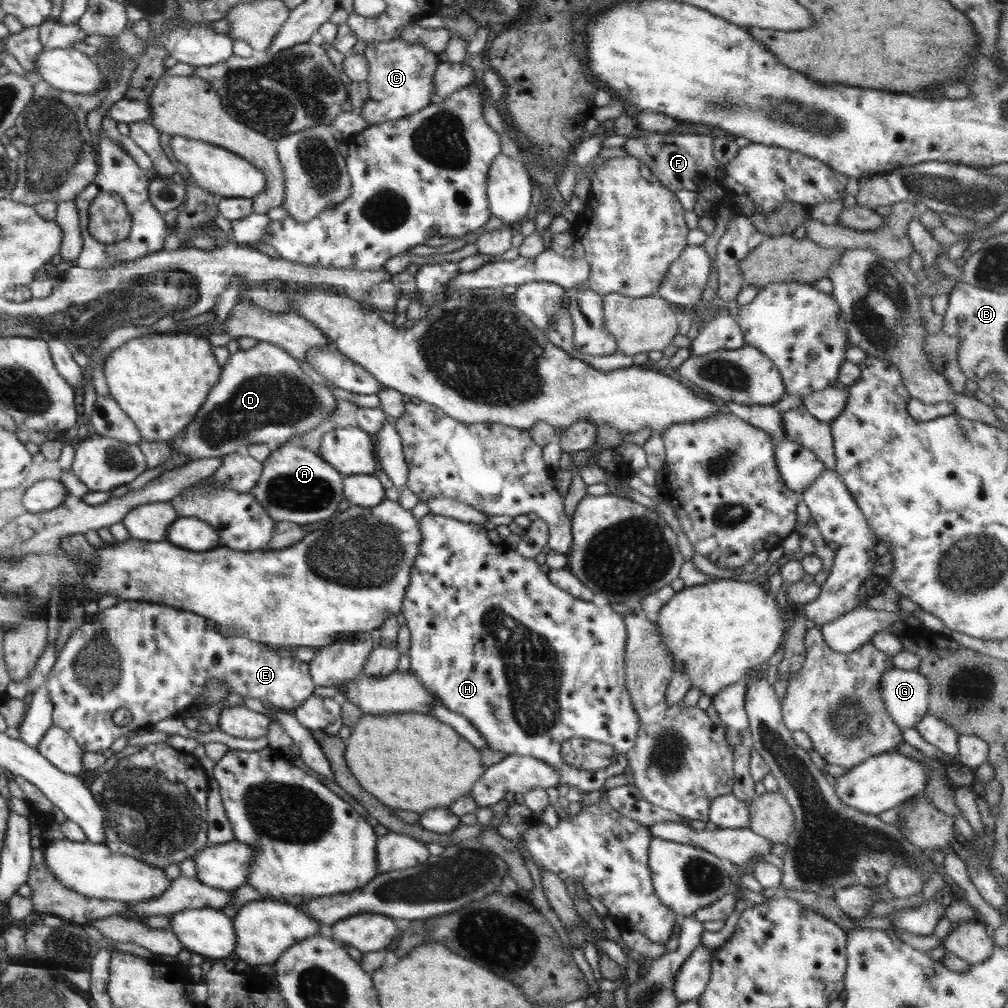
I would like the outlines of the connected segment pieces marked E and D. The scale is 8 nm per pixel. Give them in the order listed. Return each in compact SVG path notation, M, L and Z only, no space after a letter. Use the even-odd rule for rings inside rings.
M120 600L113 606L106 608L105 610L98 611L93 616L89 617L85 623L76 627L72 631L72 635L68 638L68 641L62 647L61 652L58 654L56 666L53 667L53 671L47 677L46 689L50 693L50 699L52 702L52 722L54 726L66 729L69 732L70 737L78 742L78 745L84 746L85 752L98 752L103 753L120 737L128 735L128 732L140 728L150 727L160 720L166 718L178 718L181 717L184 710L194 707L202 692L206 690L206 684L208 680L220 680L222 684L226 684L230 693L241 695L243 698L259 699L261 701L268 700L273 707L278 710L291 710L301 706L310 695L314 693L314 684L310 677L310 670L308 663L299 661L294 657L280 657L276 651L274 645L268 645L260 642L256 642L246 638L244 636L222 636L219 631L218 624L212 619L207 619L205 616L200 616L195 612L187 611L186 609L179 609L165 605L164 603L154 603L152 601L137 601L137 600ZM120 708L126 708L132 715L132 720L124 726L117 726L112 721L114 712Z
M259 341L252 348L240 349L229 356L227 364L221 368L219 381L210 389L197 415L180 434L170 440L174 456L186 454L189 458L186 462L192 462L229 455L236 452L239 446L256 443L267 444L270 450L276 450L291 438L318 428L333 414L337 406L335 399L328 387L312 381L302 371L297 358L289 355L283 348Z

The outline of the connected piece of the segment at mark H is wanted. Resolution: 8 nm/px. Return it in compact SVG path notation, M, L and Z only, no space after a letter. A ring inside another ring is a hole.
M431 513L421 518L419 529L421 532L419 553L415 556L410 571L410 584L406 589L401 608L402 616L406 619L406 626L411 634L410 666L412 673L418 677L418 681L422 682L422 685L426 686L426 689L432 692L432 695L436 696L445 708L470 721L486 740L488 749L502 751L508 755L530 756L543 760L559 774L559 784L568 784L589 793L602 788L604 782L611 776L624 773L628 767L626 754L636 744L640 722L638 714L634 712L630 693L626 689L626 670L623 662L627 632L623 615L611 609L610 604L600 608L592 601L579 599L562 590L557 584L552 584L548 573L540 569L536 559L520 555L513 548L512 541L498 546L492 544L483 525L466 523L449 516ZM573 737L588 738L612 746L616 751L616 759L605 769L595 771L568 764L562 759L561 747L564 740Z

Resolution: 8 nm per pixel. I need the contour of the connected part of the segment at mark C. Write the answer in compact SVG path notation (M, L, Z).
M401 38L382 42L368 42L364 56L369 62L369 73L366 81L370 86L368 90L369 97L359 112L363 119L367 120L368 124L379 125L388 120L401 119L422 110L431 102L439 99L433 93L433 80L436 67L441 61L438 54L428 51L422 43L409 42Z

